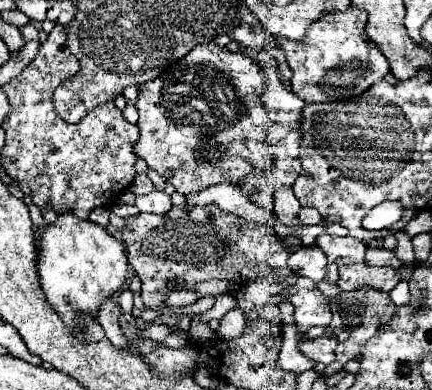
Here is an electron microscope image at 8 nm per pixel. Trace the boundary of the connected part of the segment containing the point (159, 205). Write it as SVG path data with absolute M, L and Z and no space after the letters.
M152 190L150 194L136 196L134 206L140 212L152 212L152 214L166 214L172 208L170 196L164 190Z

